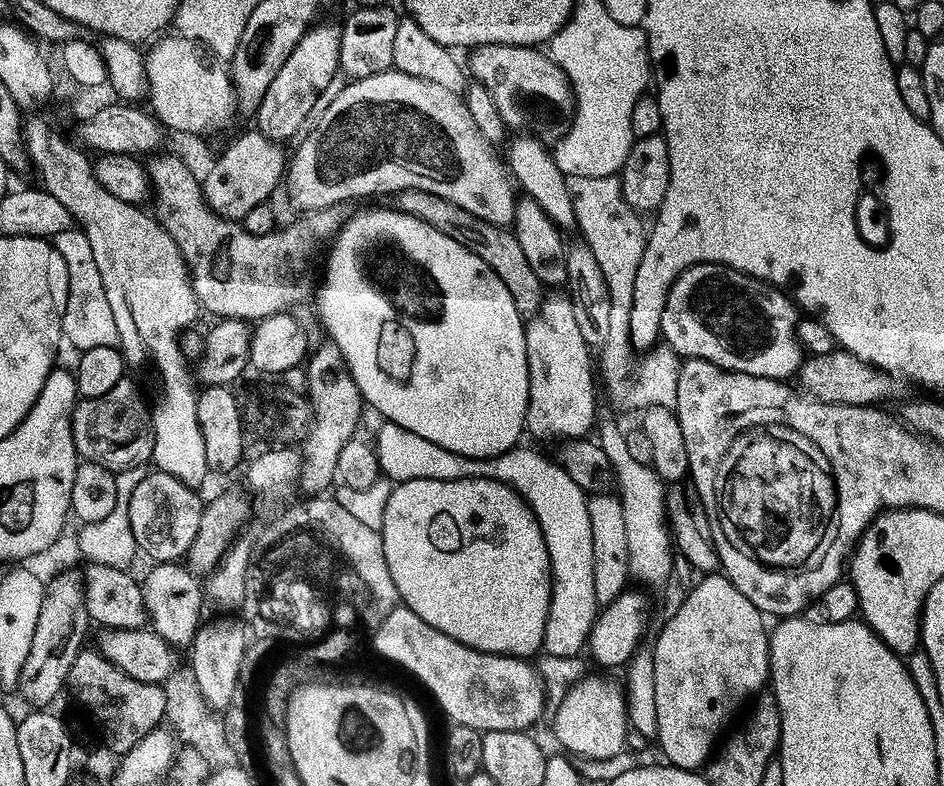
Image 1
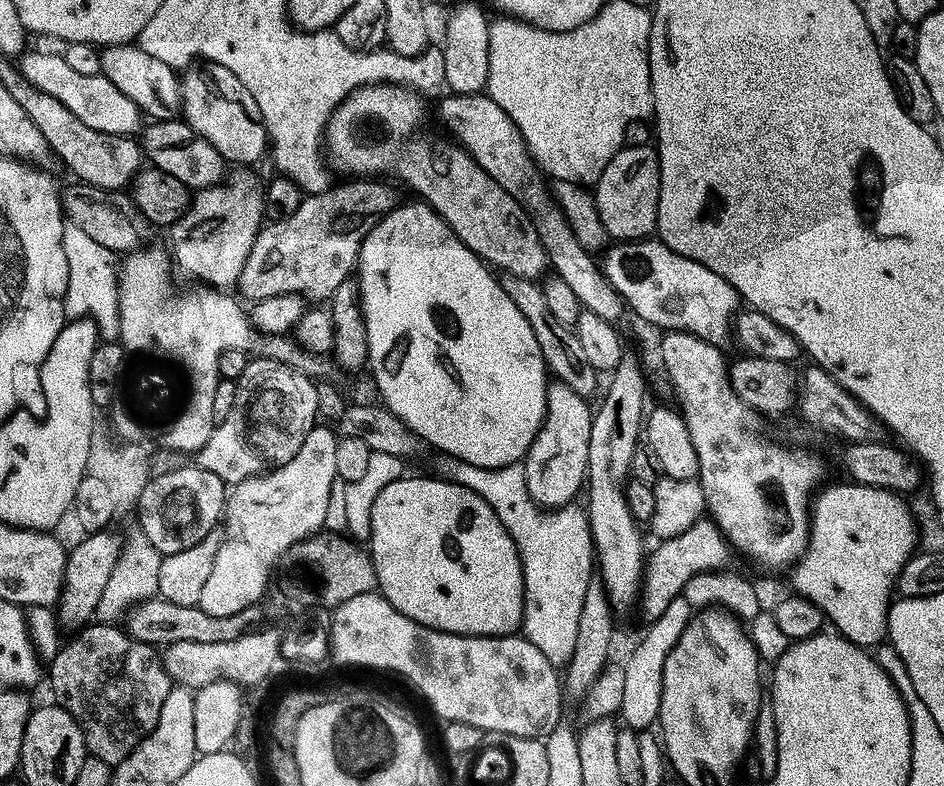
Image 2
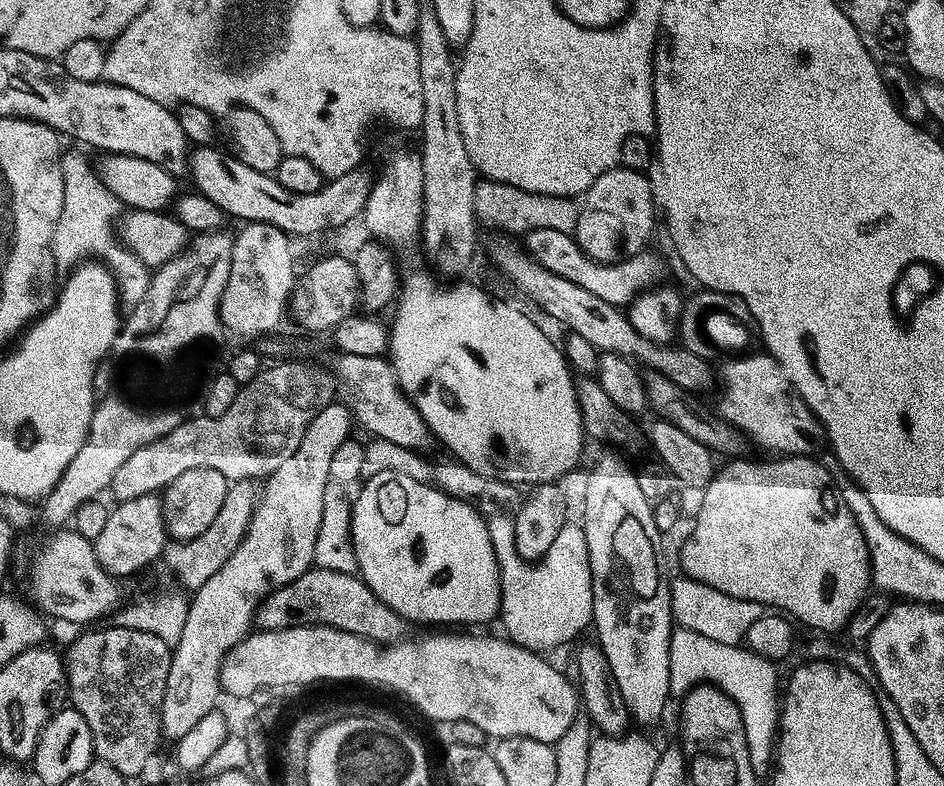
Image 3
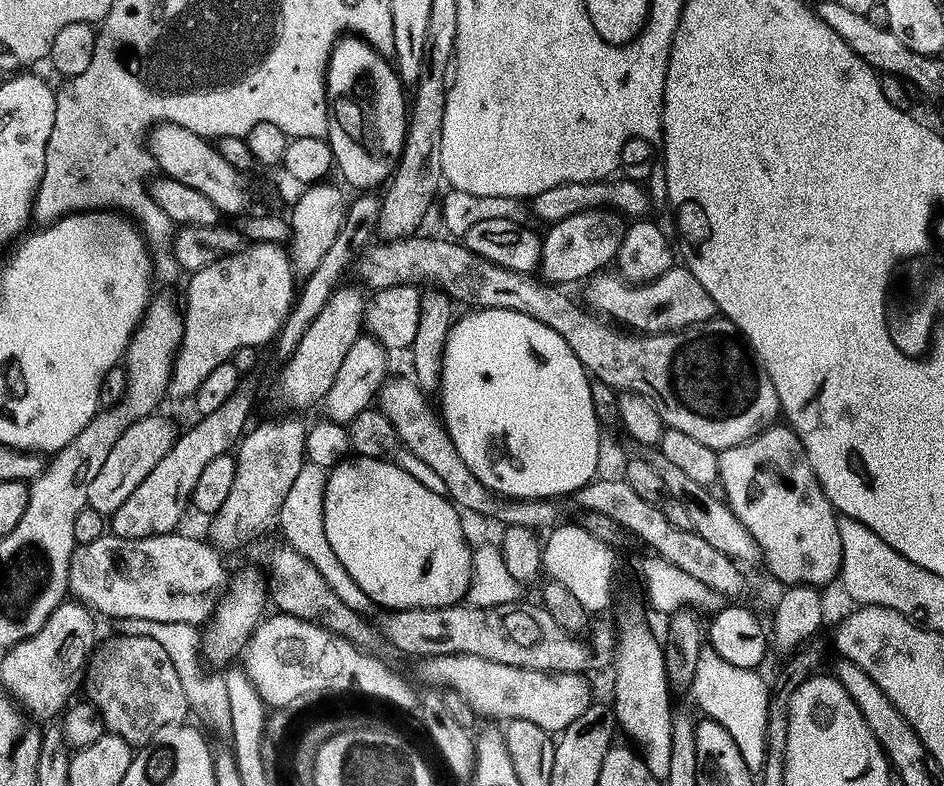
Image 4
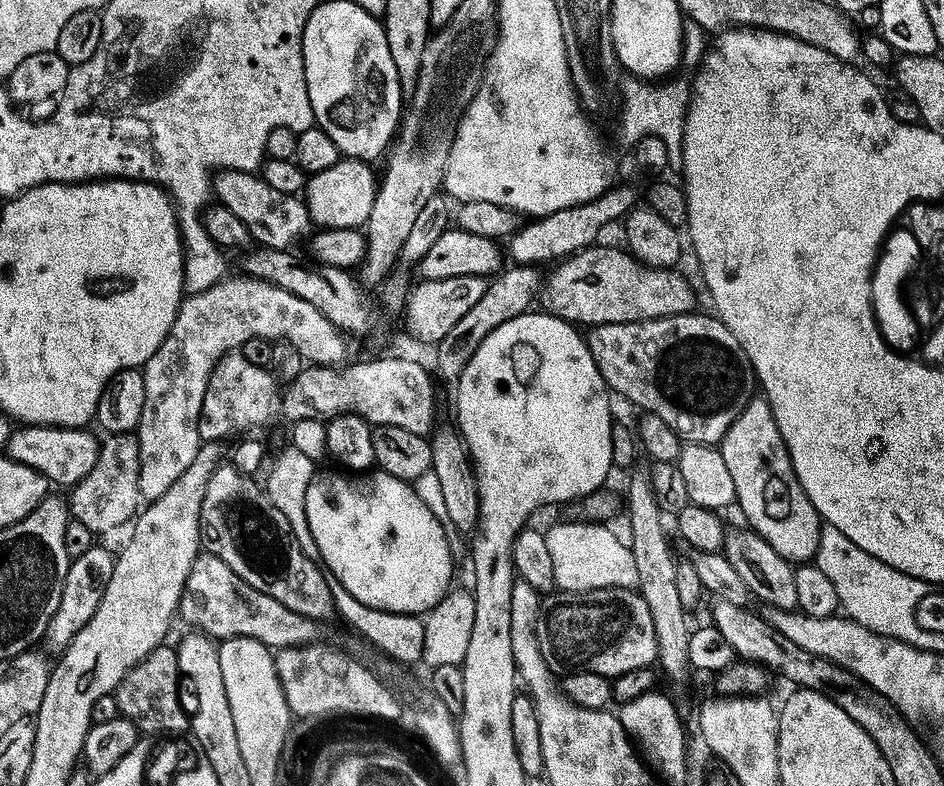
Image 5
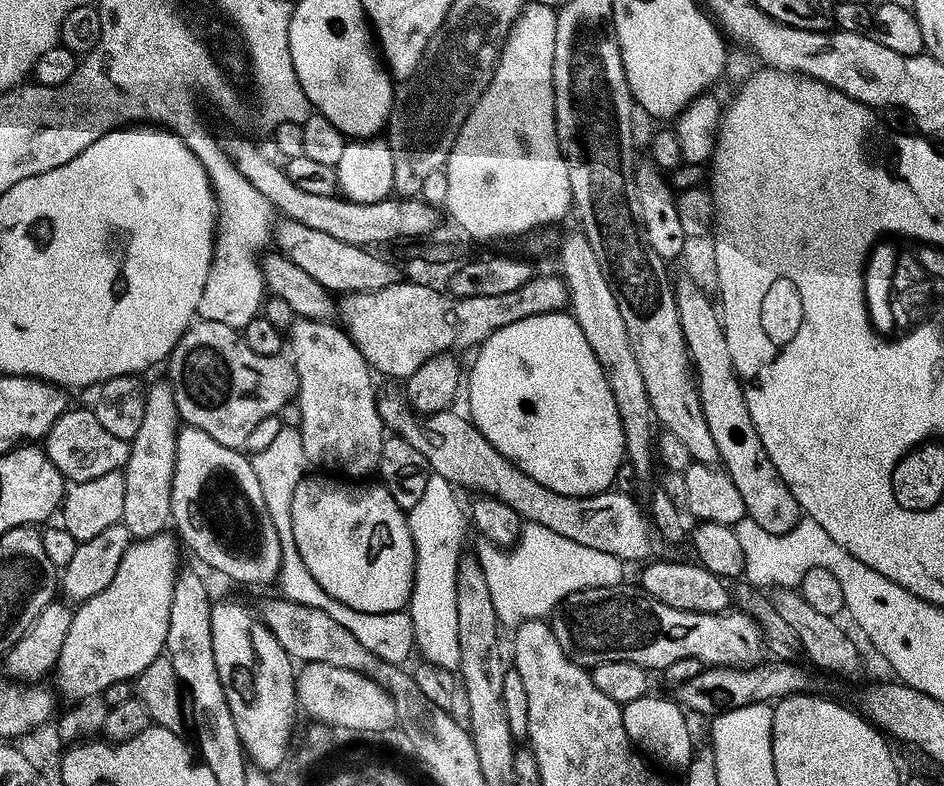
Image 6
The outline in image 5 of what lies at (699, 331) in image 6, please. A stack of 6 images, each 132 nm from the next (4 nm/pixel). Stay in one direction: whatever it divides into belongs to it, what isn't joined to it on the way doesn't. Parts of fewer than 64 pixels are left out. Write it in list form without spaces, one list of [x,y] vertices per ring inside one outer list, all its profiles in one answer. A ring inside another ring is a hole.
[[[756,394],[740,408],[718,447],[730,470],[730,478],[734,478],[735,503],[744,511],[751,531],[787,561],[811,561],[820,541],[822,521],[794,474],[790,454],[763,395]]]

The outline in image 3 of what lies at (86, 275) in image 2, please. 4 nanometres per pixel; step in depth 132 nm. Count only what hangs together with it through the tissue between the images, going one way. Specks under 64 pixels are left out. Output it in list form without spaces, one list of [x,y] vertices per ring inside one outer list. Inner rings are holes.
[[[65,151],[62,156],[64,165],[64,205],[59,222],[56,223],[56,230],[52,235],[52,256],[61,269],[71,270],[81,262],[89,258],[95,258],[103,264],[113,276],[116,277],[116,290],[118,293],[118,303],[121,309],[131,310],[146,298],[148,287],[152,285],[152,272],[129,248],[125,248],[118,239],[118,232],[114,225],[122,212],[122,205],[116,200],[114,194],[110,192],[100,180],[100,173],[84,156],[79,156],[76,152]]]

